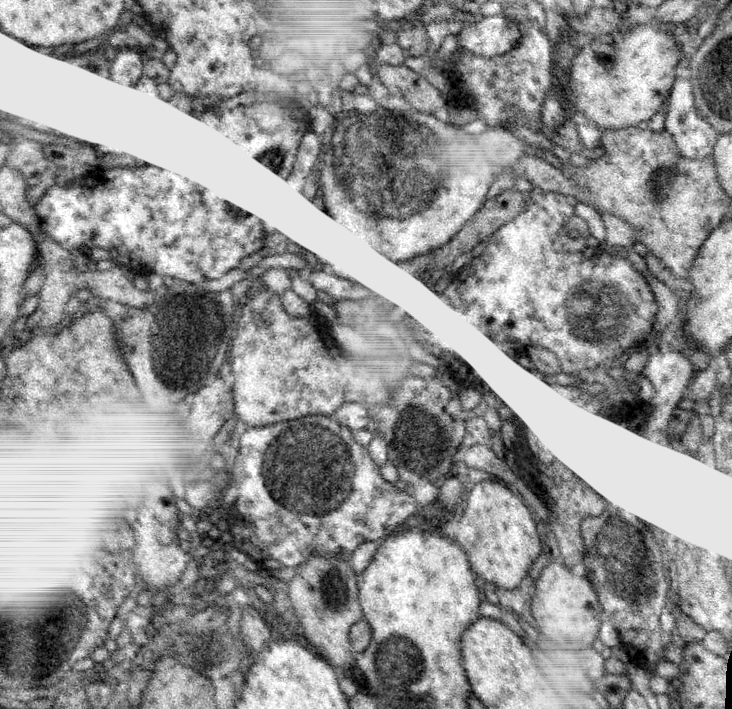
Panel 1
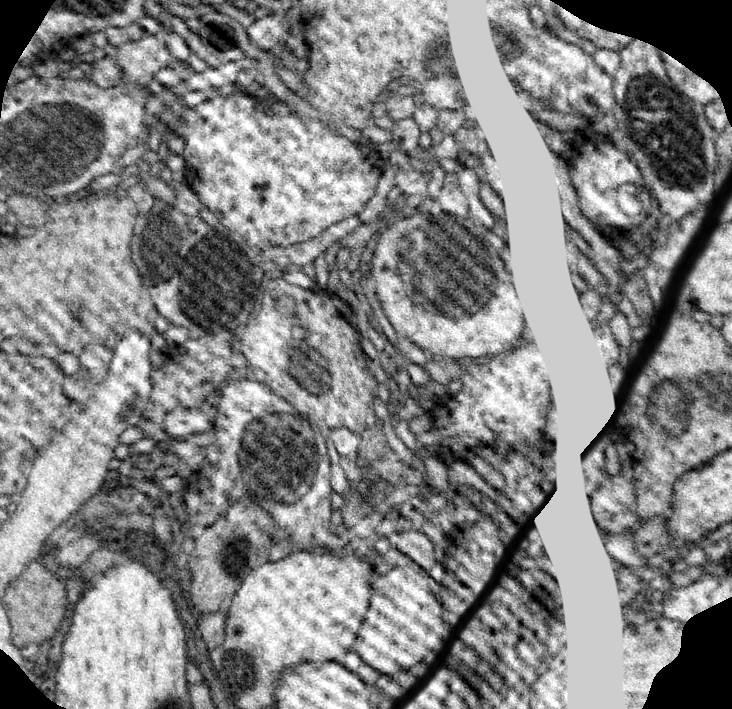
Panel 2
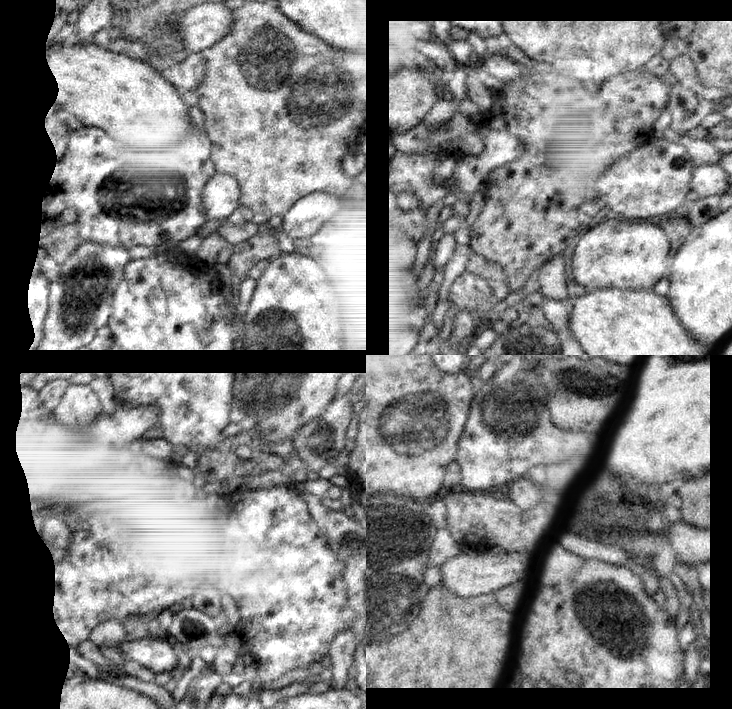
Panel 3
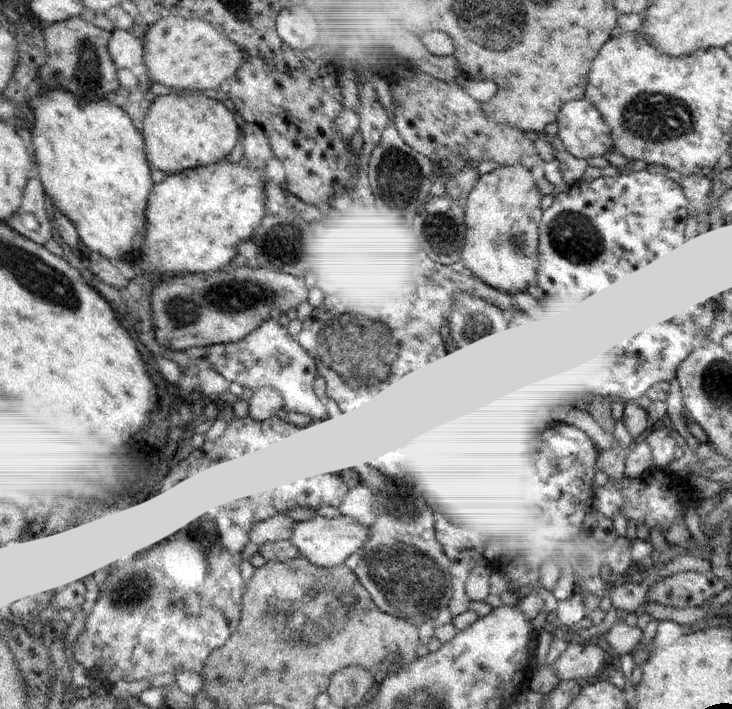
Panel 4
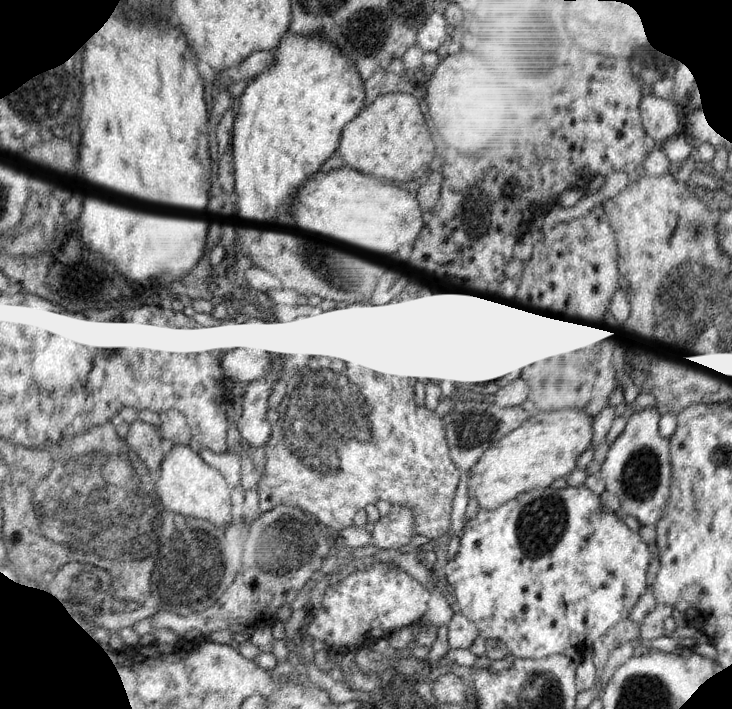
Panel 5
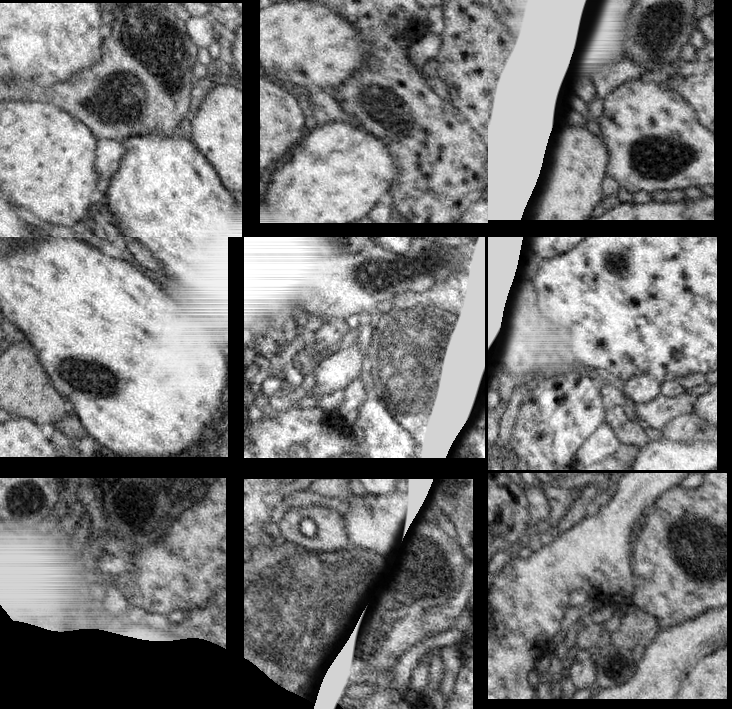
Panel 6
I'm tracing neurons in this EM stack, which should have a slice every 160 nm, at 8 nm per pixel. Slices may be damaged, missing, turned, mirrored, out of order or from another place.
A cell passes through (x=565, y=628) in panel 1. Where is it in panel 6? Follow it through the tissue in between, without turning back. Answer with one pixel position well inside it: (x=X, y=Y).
(x=301, y=43)

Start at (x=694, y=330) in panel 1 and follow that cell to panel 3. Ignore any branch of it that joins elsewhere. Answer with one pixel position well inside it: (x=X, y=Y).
(x=320, y=6)

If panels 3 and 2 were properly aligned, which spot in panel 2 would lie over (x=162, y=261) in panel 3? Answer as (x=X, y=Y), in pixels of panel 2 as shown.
(x=649, y=225)

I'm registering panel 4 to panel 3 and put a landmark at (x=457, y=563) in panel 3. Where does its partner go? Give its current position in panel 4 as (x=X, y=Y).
(x=326, y=525)

